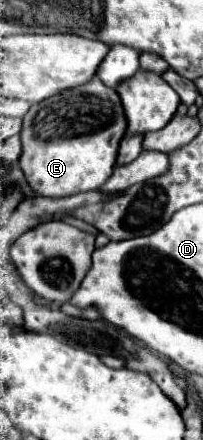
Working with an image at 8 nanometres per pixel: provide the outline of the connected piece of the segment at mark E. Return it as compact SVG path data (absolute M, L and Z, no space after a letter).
M92 77L88 83L48 97L28 109L22 119L20 169L34 193L44 197L68 197L100 189L112 175L120 139L126 133L126 117L116 89Z

